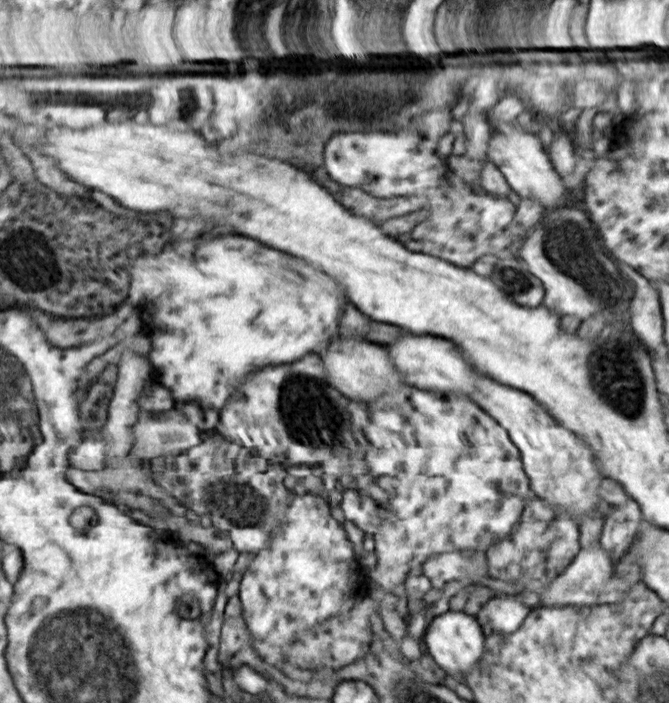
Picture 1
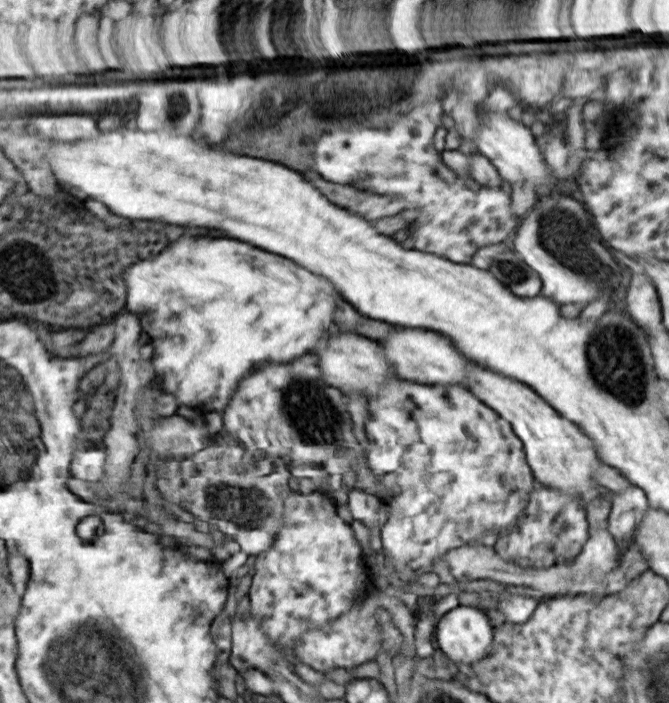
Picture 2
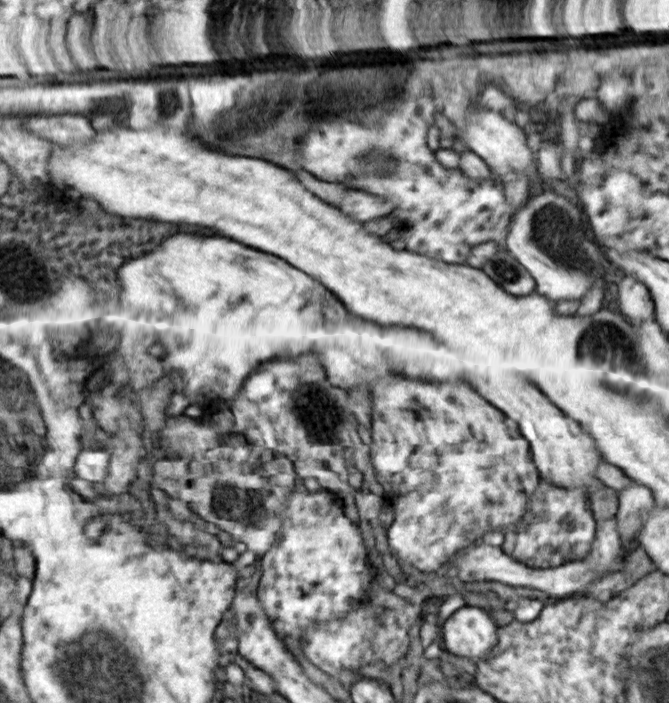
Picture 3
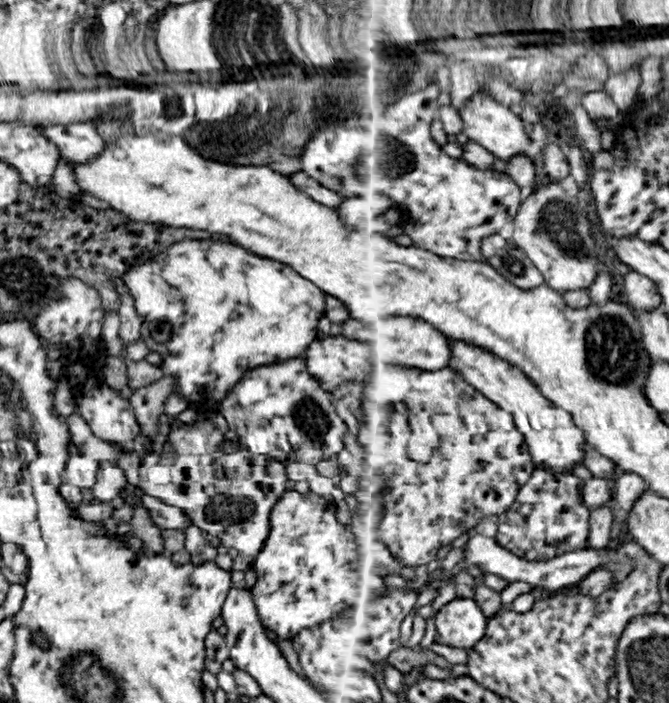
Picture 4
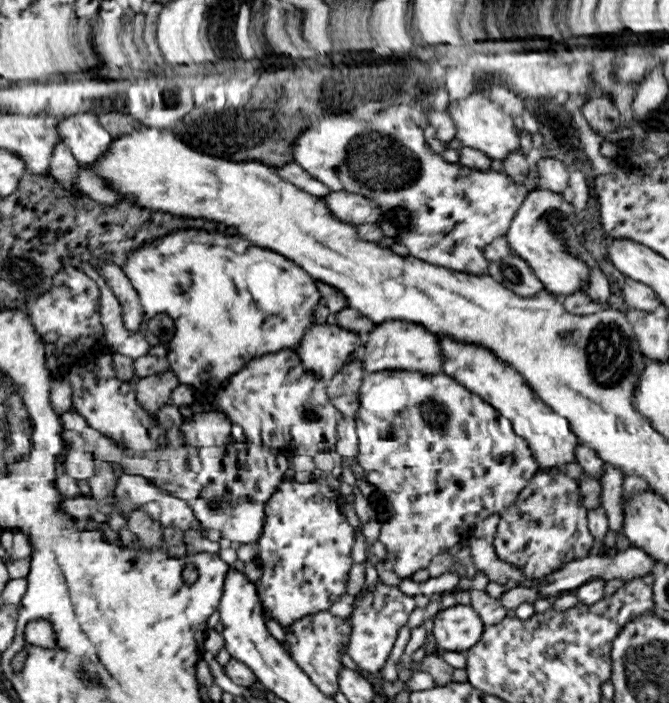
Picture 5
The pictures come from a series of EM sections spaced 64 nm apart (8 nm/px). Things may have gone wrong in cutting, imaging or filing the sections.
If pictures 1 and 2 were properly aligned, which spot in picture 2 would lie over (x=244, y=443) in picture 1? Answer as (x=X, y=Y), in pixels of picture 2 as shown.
(x=248, y=447)

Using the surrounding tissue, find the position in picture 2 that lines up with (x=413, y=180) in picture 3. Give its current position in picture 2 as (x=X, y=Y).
(x=420, y=181)

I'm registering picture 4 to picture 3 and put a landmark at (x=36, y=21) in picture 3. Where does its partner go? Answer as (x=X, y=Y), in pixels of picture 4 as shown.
(x=43, y=29)

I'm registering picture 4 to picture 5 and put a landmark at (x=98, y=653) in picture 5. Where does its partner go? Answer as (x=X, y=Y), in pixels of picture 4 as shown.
(x=98, y=660)

